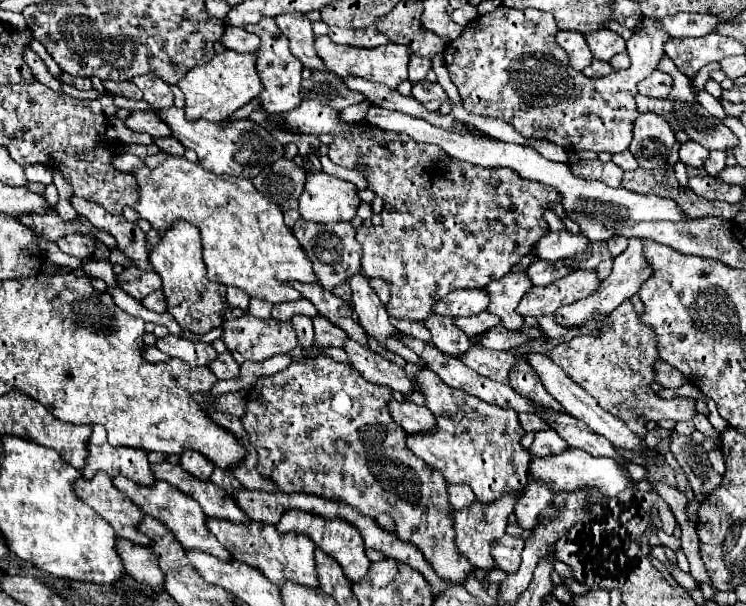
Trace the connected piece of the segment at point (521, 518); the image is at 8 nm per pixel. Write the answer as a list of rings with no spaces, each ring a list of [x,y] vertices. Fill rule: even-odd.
[[[529,482],[525,493],[515,504],[517,524],[524,530],[532,529],[545,504],[549,504],[549,490],[543,484]]]

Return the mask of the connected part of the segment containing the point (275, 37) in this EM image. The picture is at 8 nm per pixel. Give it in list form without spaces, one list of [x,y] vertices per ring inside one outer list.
[[[261,20],[257,26],[247,26],[247,32],[255,32],[261,38],[261,46],[255,52],[257,54],[257,74],[263,84],[261,100],[263,100],[263,110],[267,114],[277,114],[277,112],[287,112],[299,106],[301,102],[301,72],[303,64],[291,56],[291,50],[287,48],[287,36],[279,34],[279,28],[273,20]]]

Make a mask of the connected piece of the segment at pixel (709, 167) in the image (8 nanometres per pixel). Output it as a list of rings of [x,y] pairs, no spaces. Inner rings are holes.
[[[711,152],[707,162],[705,162],[705,170],[709,176],[715,176],[717,172],[721,172],[725,168],[725,160],[727,160],[727,154],[725,152]]]

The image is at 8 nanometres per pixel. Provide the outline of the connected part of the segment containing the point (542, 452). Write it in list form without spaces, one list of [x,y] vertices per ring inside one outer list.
[[[549,428],[545,432],[537,432],[535,434],[535,442],[531,444],[531,454],[533,456],[553,456],[553,454],[559,454],[563,450],[567,450],[567,442],[561,440],[561,436]]]

